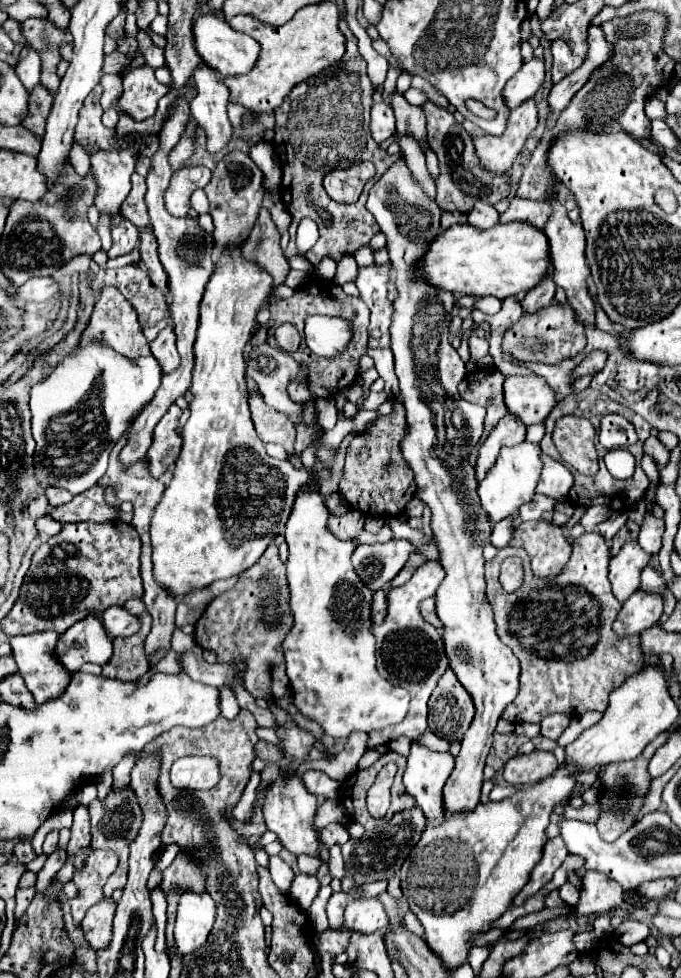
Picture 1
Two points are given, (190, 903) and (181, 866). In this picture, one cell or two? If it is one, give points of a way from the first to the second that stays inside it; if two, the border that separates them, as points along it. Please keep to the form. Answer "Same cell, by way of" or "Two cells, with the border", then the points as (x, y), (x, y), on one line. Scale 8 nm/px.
Two cells, with the border (185, 891), (203, 893), (205, 890)

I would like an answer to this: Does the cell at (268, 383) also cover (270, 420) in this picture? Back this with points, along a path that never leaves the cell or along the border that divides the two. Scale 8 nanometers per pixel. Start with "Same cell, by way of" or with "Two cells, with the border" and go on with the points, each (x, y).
Two cells, with the border (246, 377), (251, 377), (255, 380), (264, 401), (271, 408), (288, 416), (295, 422)

